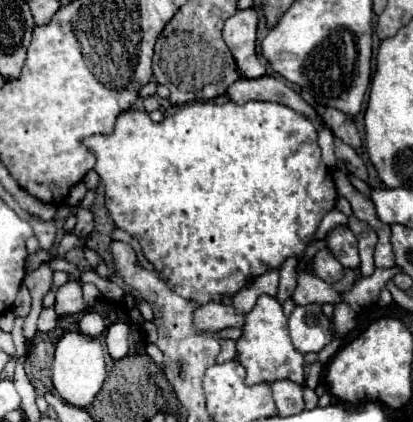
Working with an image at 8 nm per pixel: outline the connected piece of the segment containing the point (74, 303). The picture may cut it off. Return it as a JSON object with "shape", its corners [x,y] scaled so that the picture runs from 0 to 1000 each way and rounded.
{"shape":[[[169,664],[136,687],[136,720],[131,720],[136,744],[145,744],[145,749],[189,744],[203,730],[208,730],[208,720],[199,706],[199,682],[184,664]]]}

